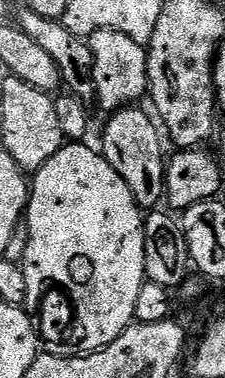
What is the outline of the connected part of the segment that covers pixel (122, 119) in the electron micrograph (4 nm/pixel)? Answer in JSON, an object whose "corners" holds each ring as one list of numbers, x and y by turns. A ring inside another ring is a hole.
{"corners":[[130,106,110,115,110,121,103,132,101,153,114,167,115,172,123,178,123,182,130,187,136,204,142,211,149,212,156,209,160,205,159,202,164,201,167,162,158,125,155,122,154,125,139,109,140,107]]}

